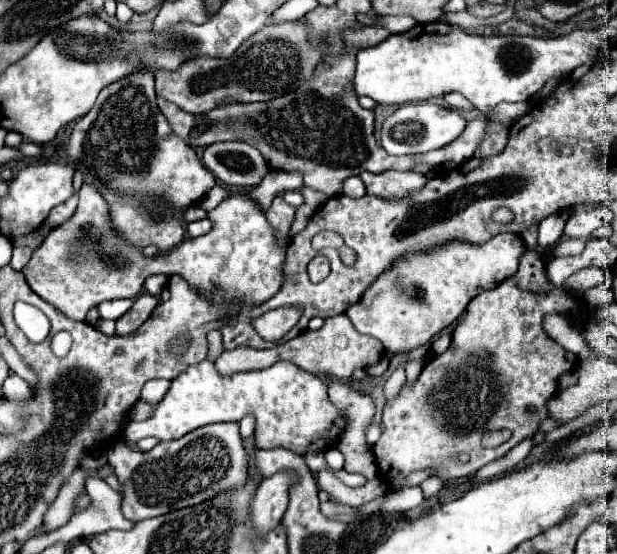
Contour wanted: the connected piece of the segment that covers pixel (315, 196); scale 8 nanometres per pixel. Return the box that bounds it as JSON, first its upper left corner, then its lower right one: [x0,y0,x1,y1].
[300,185,328,211]

